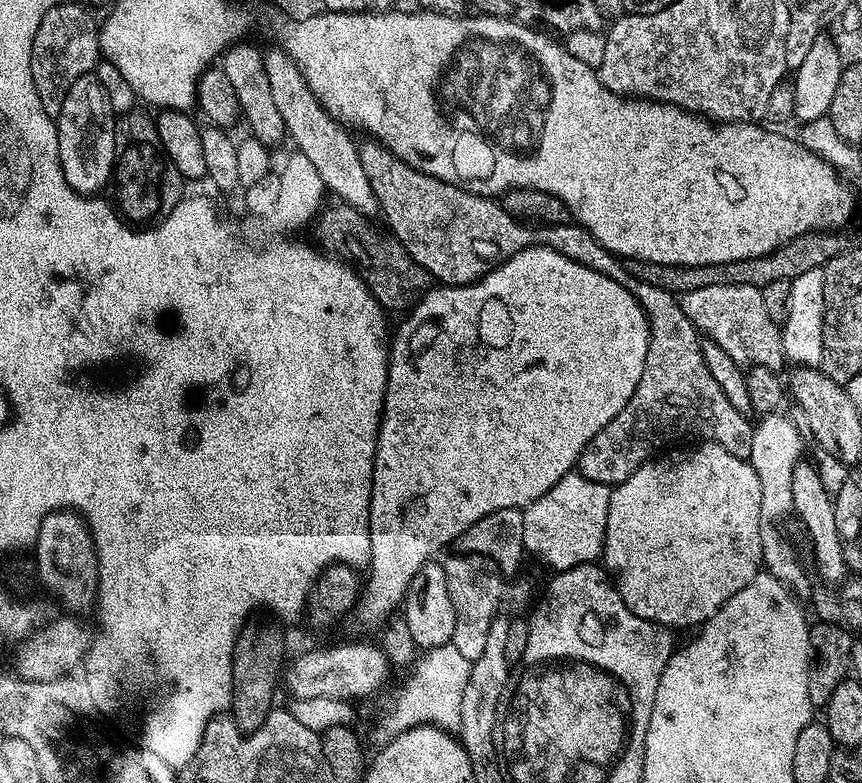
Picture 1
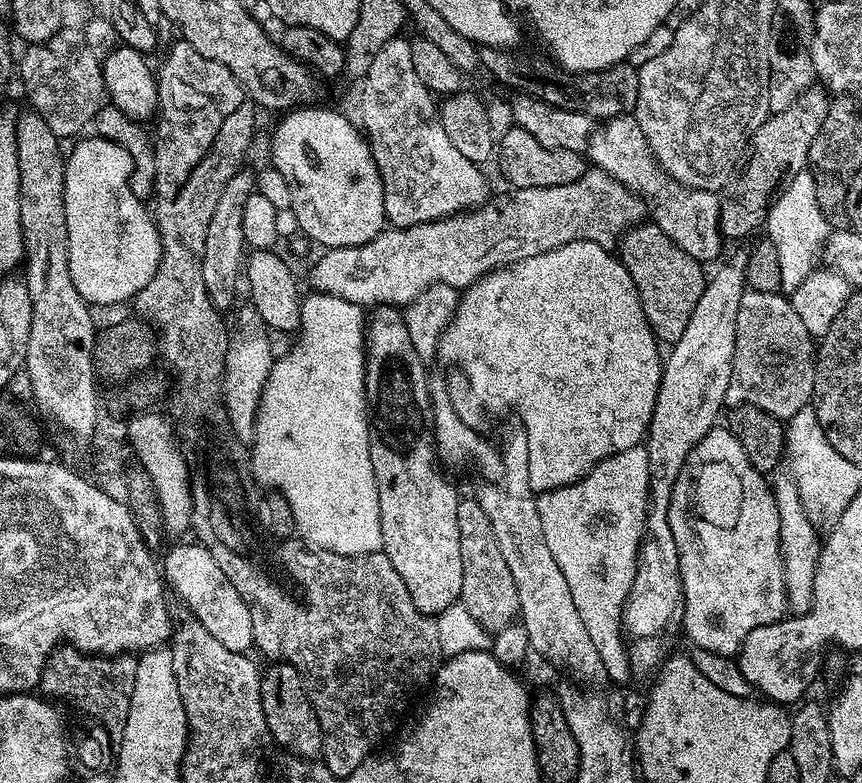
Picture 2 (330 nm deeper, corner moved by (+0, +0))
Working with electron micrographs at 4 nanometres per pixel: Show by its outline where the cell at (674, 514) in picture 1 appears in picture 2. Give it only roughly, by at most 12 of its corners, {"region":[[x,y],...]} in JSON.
{"region":[[727,427],[690,450],[670,534],[683,635],[735,657],[789,611],[778,506]]}

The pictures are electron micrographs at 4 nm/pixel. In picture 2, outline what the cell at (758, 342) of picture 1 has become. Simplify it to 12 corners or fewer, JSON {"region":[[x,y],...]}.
{"region":[[745,290],[725,405],[809,407],[814,337],[780,292]]}

